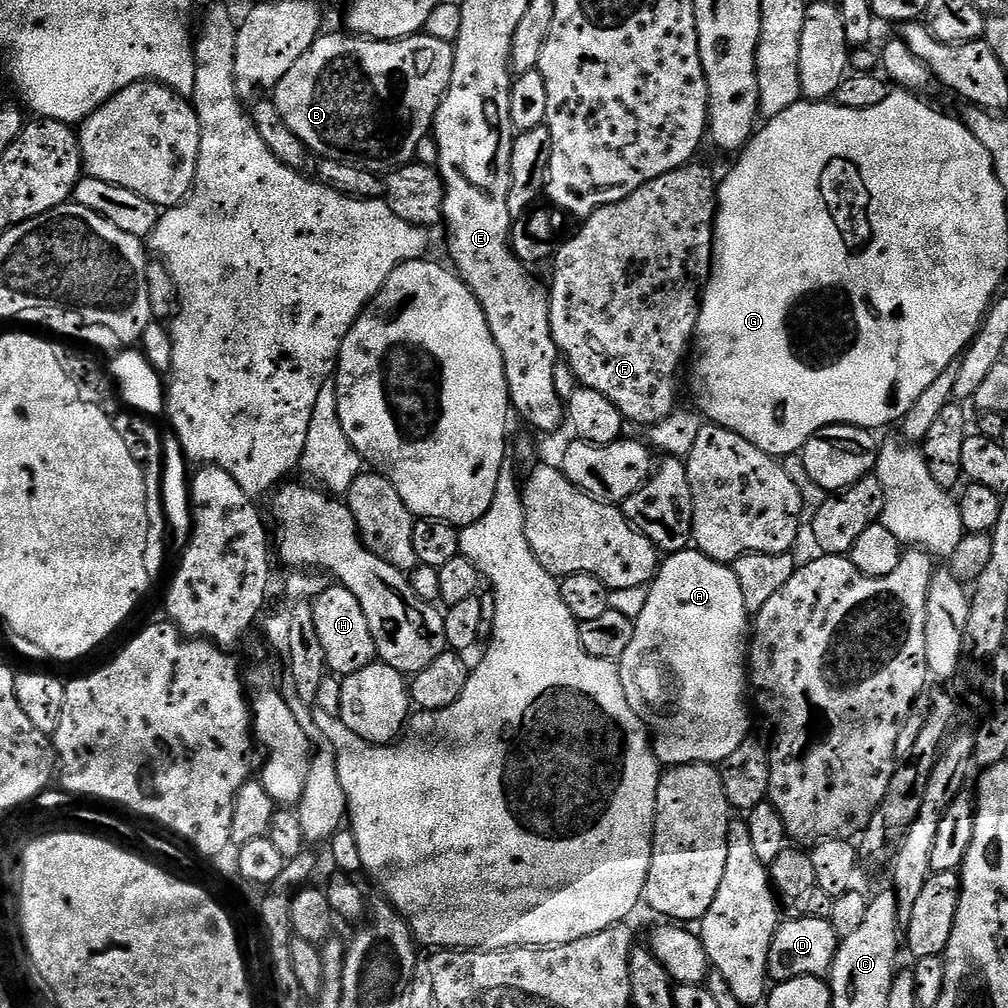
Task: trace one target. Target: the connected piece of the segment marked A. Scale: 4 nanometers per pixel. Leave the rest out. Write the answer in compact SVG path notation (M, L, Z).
M685 550L683 552L673 552L667 557L668 560L659 565L658 571L648 588L648 597L646 598L646 606L642 609L642 614L638 614L638 618L634 622L634 638L630 638L630 646L626 646L626 654L622 654L622 658L618 662L620 677L622 678L622 690L626 694L626 702L630 702L630 710L634 710L634 714L638 714L638 718L654 733L654 751L657 760L664 766L675 766L678 764L710 764L719 766L724 763L726 758L730 758L730 754L734 754L734 750L738 750L738 746L742 746L744 740L749 739L748 732L748 708L750 712L750 704L744 701L744 692L746 696L746 685L749 683L748 678L748 649L750 647L750 614L746 610L746 602L742 602L742 589L738 586L738 578L732 572L731 567L727 564L720 564L716 560L712 560L709 556L703 556L701 552L695 550Z

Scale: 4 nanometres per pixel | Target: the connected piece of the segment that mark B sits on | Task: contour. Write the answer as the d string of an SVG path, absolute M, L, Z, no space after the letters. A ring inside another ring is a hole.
M343 31L336 32L333 36L321 34L316 37L314 46L286 70L286 74L280 79L271 93L270 99L276 105L278 114L282 114L286 126L294 130L294 134L300 141L308 147L309 153L320 160L337 160L343 164L353 164L356 168L365 168L377 174L387 174L404 164L411 164L415 161L415 150L418 142L433 131L436 122L436 111L450 86L452 77L452 67L454 66L453 45L442 42L438 38L430 38L426 34L409 34L402 40L374 40L366 36L355 34L345 34Z

